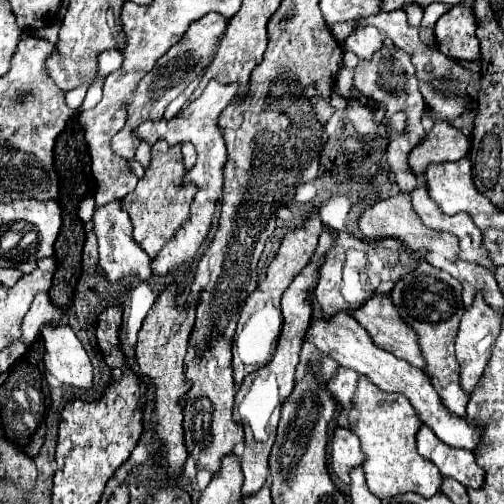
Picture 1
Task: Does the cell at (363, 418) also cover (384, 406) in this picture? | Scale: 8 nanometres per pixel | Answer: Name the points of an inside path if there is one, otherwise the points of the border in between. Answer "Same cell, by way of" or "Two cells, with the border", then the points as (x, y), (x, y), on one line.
Same cell, by way of (373, 414)

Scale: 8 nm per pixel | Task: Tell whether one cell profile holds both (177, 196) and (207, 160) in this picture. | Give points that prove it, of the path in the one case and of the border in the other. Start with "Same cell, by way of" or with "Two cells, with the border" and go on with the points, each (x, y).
Two cells, with the border (164, 249), (167, 247), (167, 244), (173, 241), (174, 235), (188, 220), (190, 209), (197, 193), (195, 185), (183, 186), (181, 184), (185, 172)

